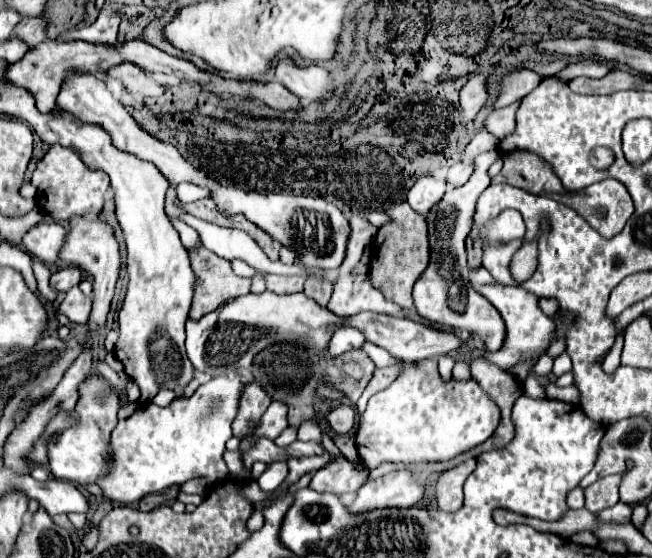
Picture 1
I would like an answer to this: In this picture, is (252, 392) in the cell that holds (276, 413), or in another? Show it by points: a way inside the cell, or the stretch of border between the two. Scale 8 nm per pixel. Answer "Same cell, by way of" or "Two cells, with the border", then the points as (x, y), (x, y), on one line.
Two cells, with the border (254, 428), (259, 423), (259, 420), (262, 418), (262, 415), (266, 412), (266, 409), (268, 409), (268, 407), (271, 405), (271, 402)

